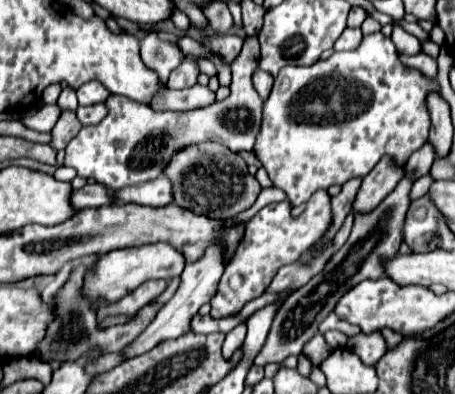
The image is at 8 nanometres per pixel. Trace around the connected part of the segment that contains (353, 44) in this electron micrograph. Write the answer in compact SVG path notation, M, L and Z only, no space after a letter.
M346 28L344 34L336 40L334 50L336 50L336 52L342 52L342 50L354 50L354 48L358 48L360 40L362 40L362 30L360 30L360 28Z

